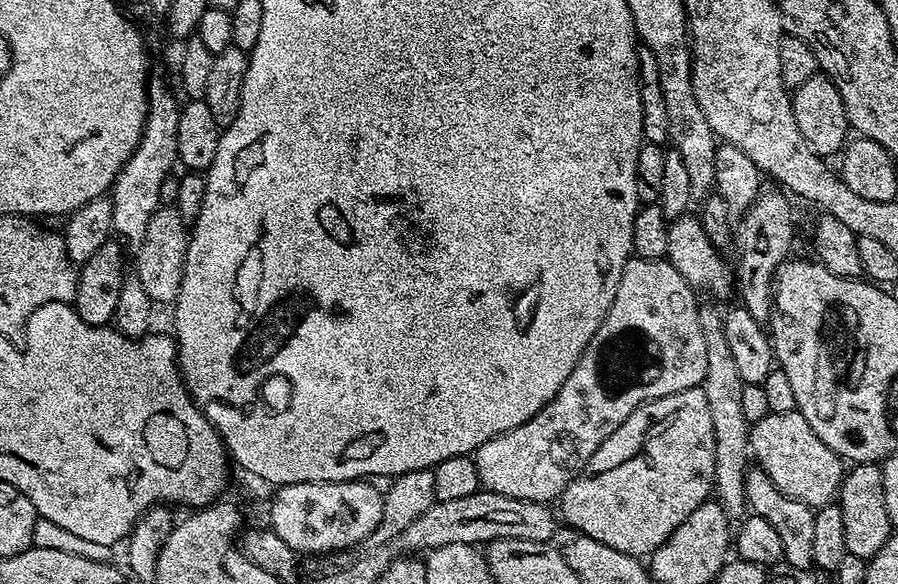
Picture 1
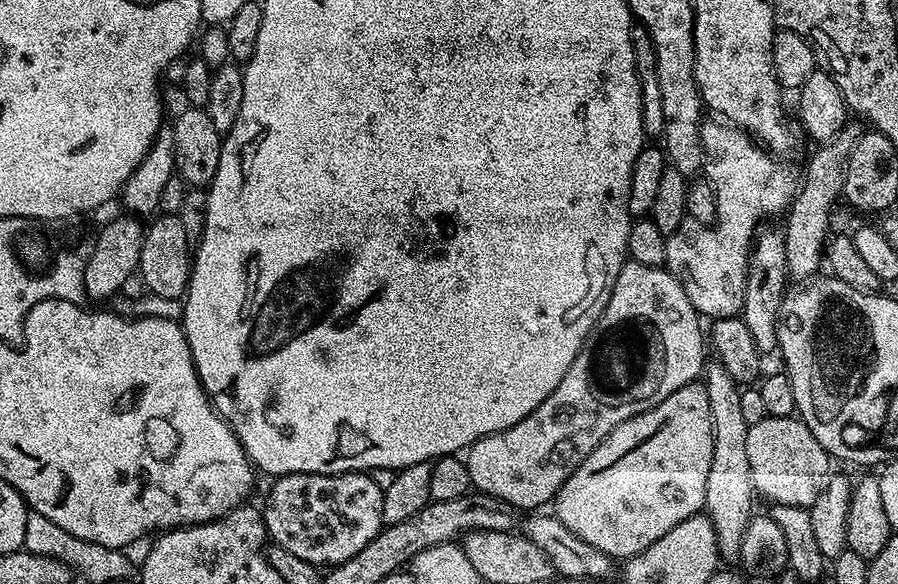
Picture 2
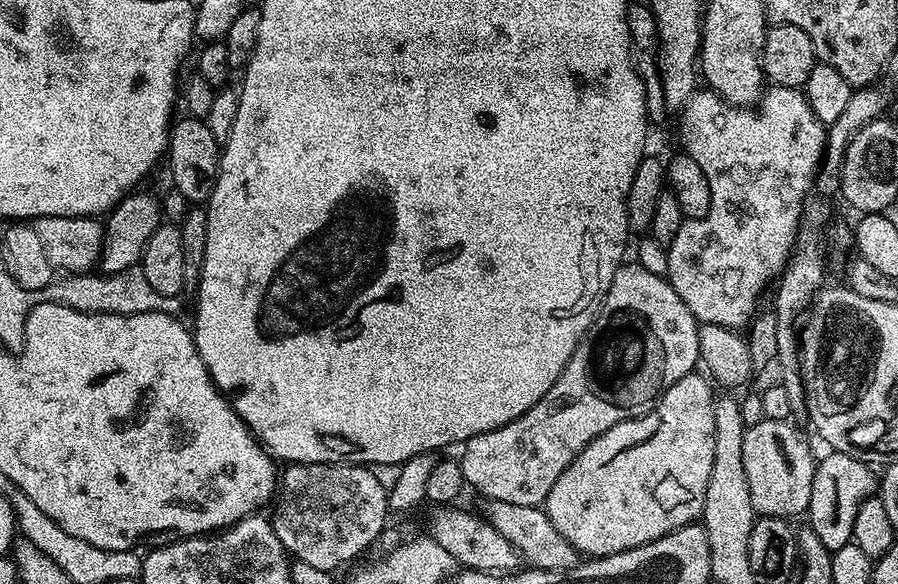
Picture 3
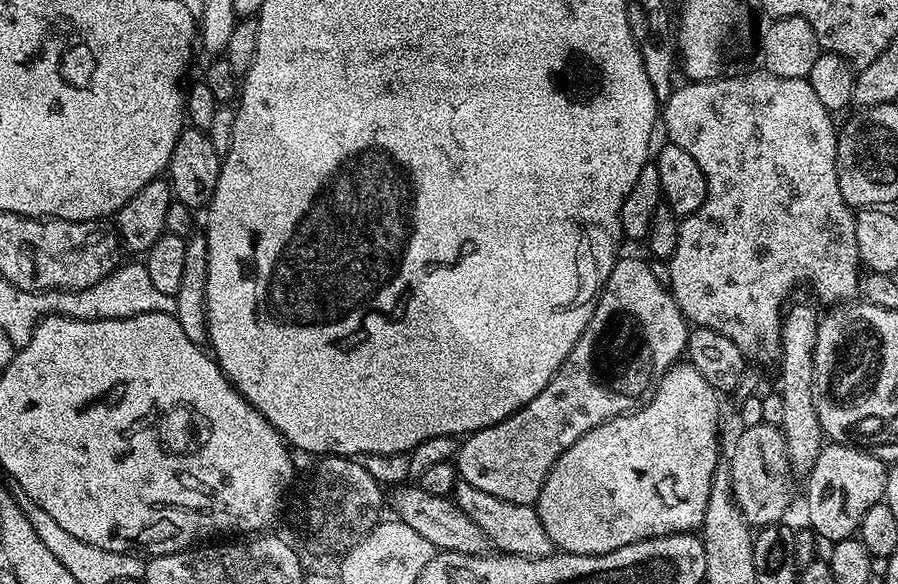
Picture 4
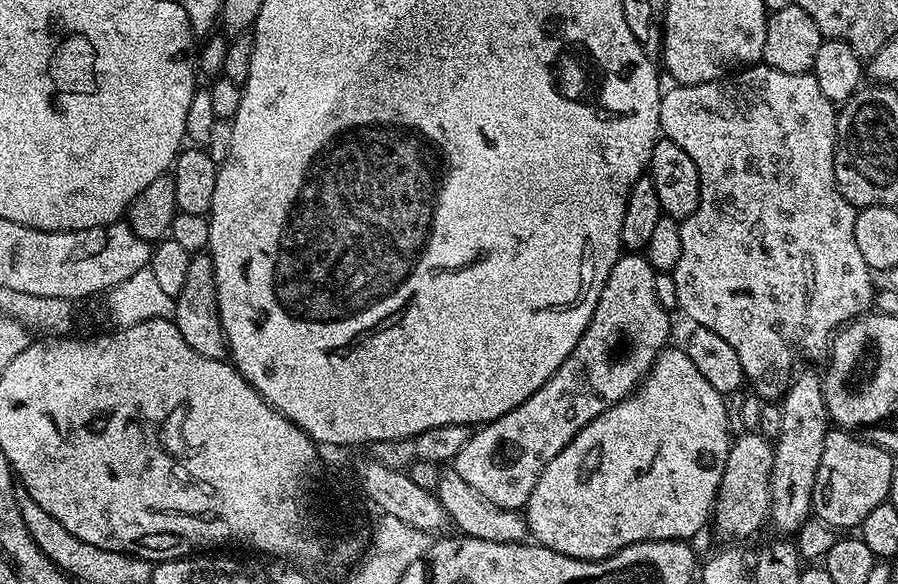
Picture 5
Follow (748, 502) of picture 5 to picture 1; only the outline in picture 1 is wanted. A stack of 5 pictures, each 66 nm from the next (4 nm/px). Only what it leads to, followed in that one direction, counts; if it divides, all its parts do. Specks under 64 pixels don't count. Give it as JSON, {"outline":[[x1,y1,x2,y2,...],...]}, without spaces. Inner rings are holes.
{"outline":[[794,411,786,414,769,412,766,418,751,425,750,452,755,463,778,486,778,490,782,490,790,498,808,505,813,510,827,508,837,499,840,484,844,481,845,461,841,460,838,454,834,454,834,450,830,450,830,446,826,446,826,442,822,442,818,434,814,434,810,422,806,422,801,412]]}

